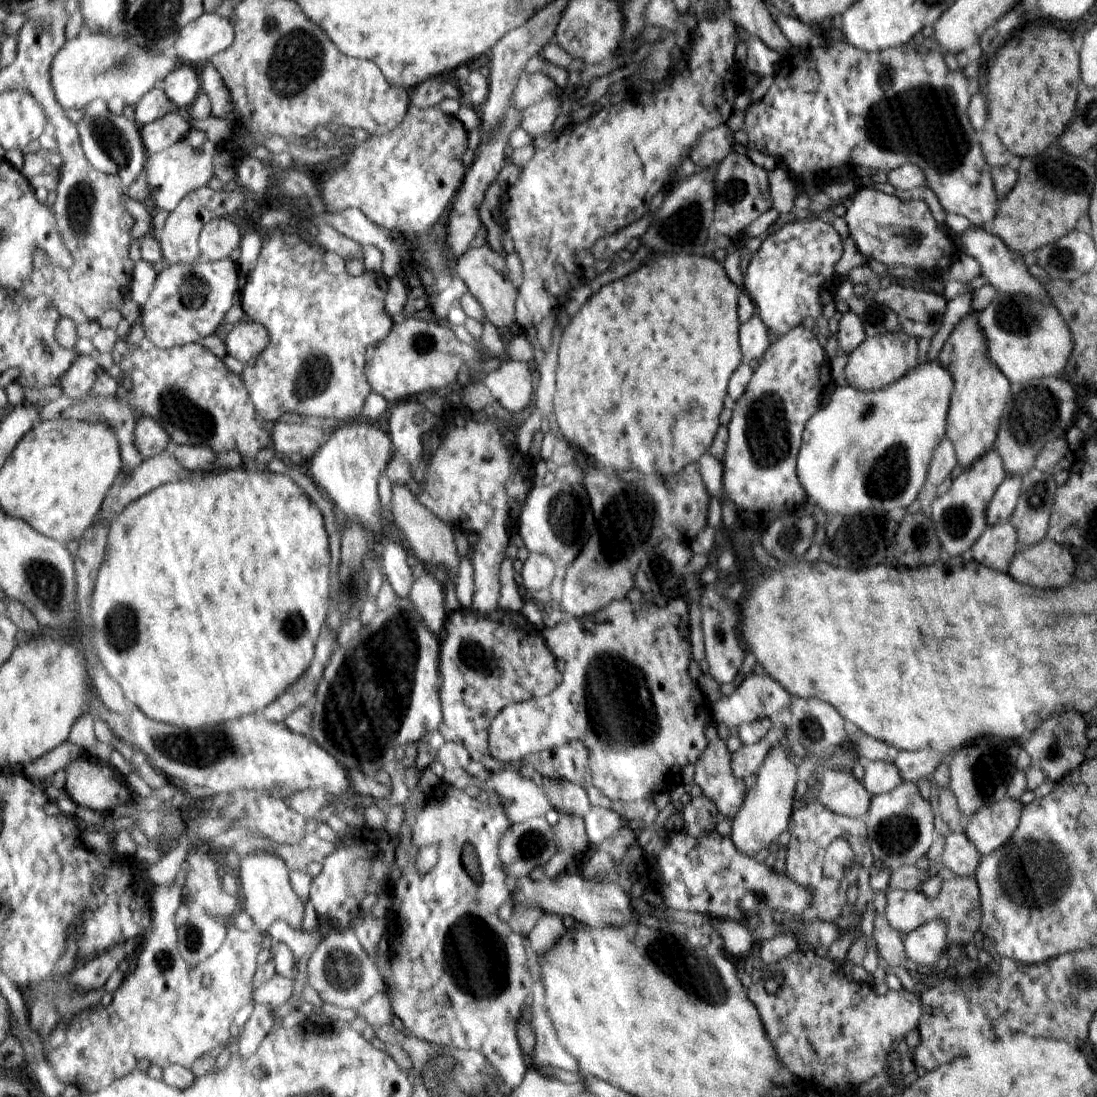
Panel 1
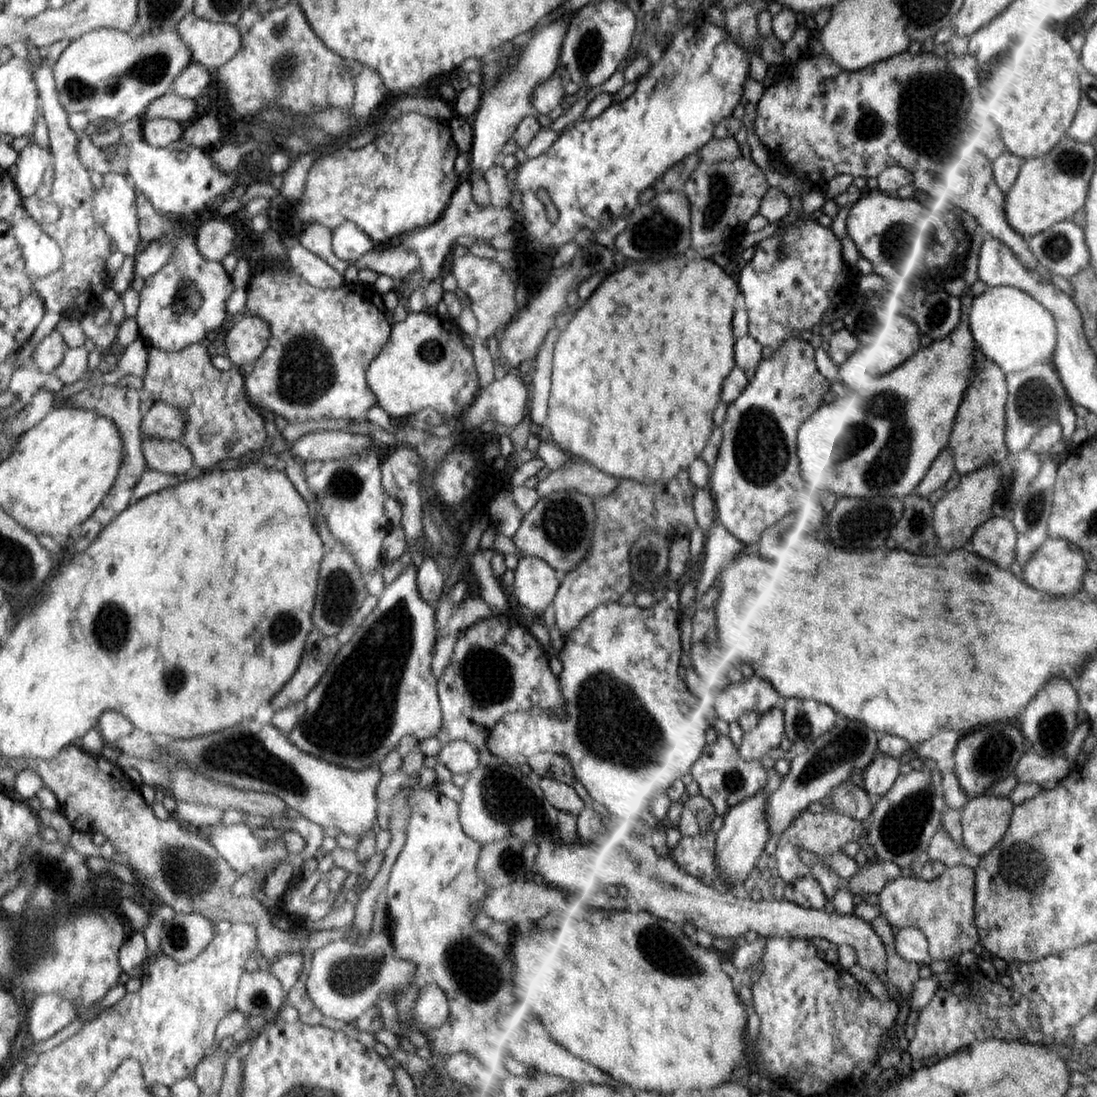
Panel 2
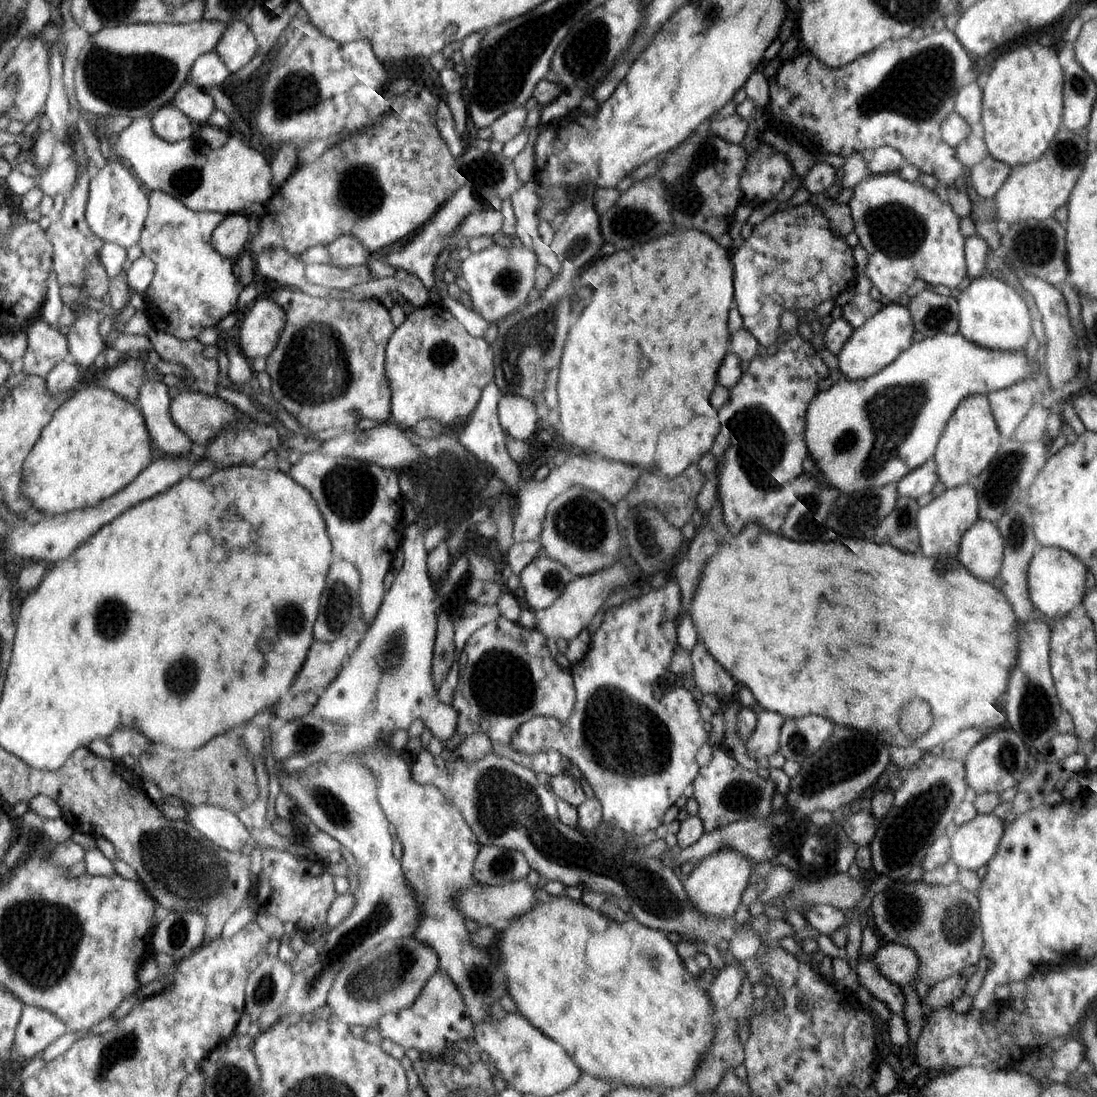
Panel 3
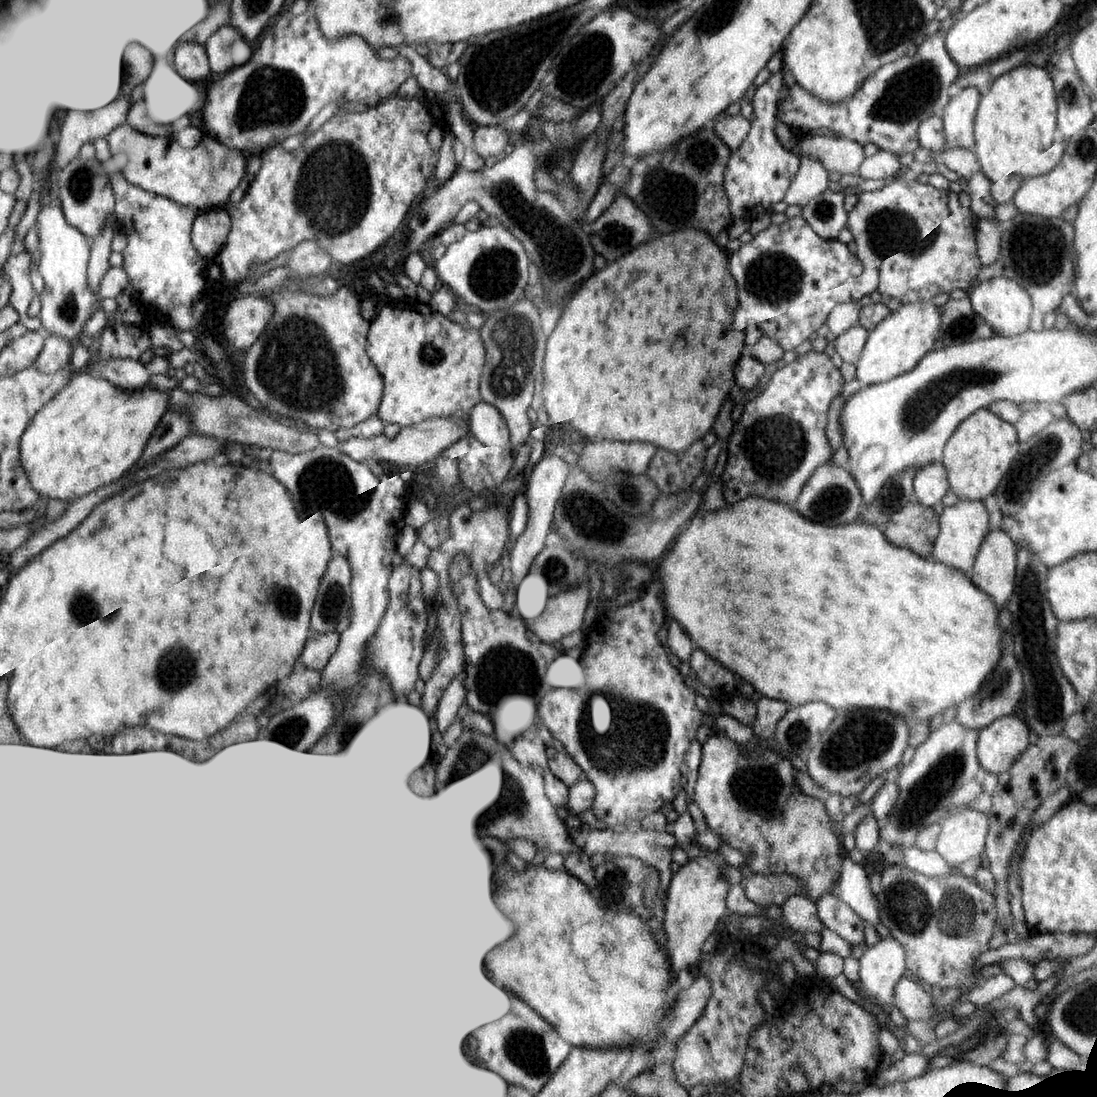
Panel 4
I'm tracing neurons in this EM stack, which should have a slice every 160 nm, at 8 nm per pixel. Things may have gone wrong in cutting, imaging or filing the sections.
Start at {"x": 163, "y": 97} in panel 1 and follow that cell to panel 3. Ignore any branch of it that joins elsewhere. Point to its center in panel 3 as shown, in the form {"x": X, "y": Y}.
{"x": 193, "y": 101}

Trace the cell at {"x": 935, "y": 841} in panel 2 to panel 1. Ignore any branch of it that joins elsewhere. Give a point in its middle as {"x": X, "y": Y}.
{"x": 959, "y": 856}

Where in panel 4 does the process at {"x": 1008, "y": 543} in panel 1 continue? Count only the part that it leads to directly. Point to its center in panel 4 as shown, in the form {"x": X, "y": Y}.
{"x": 995, "y": 569}

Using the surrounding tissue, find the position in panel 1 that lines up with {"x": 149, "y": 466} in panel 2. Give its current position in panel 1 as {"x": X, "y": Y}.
{"x": 152, "y": 459}

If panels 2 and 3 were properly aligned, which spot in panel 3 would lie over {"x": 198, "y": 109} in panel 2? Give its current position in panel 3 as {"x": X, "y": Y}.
{"x": 208, "y": 109}

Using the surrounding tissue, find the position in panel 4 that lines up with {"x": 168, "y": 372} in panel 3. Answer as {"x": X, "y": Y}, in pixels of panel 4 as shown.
{"x": 151, "y": 370}

